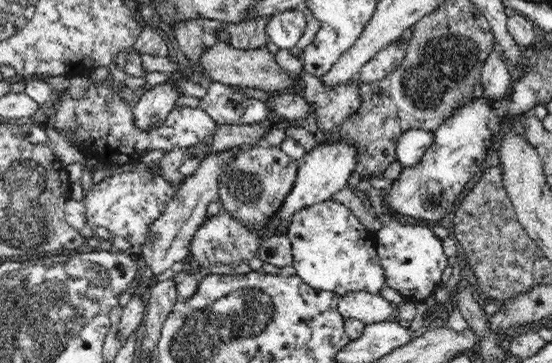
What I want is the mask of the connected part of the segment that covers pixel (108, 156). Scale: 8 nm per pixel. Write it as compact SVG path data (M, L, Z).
M111 75L101 83L89 79L81 99L75 98L71 88L68 88L62 93L61 101L52 109L52 115L47 121L47 125L55 128L81 153L85 153L85 157L96 159L99 168L136 163L141 157L154 150L167 153L178 148L177 146L196 145L203 138L214 133L219 126L214 119L205 117L201 112L188 111L185 106L175 106L159 127L139 129L133 117L135 104L130 105L120 97L121 86L128 87L121 81L114 81Z

